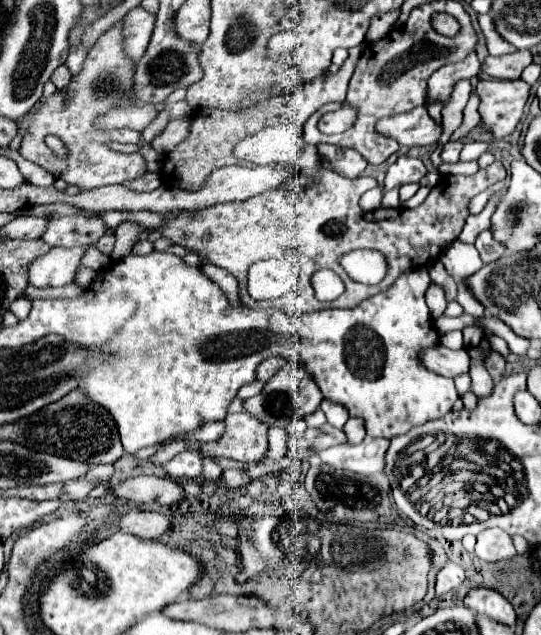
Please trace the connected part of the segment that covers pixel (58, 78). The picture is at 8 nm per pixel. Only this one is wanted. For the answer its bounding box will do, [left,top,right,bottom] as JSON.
[51,64,71,90]

